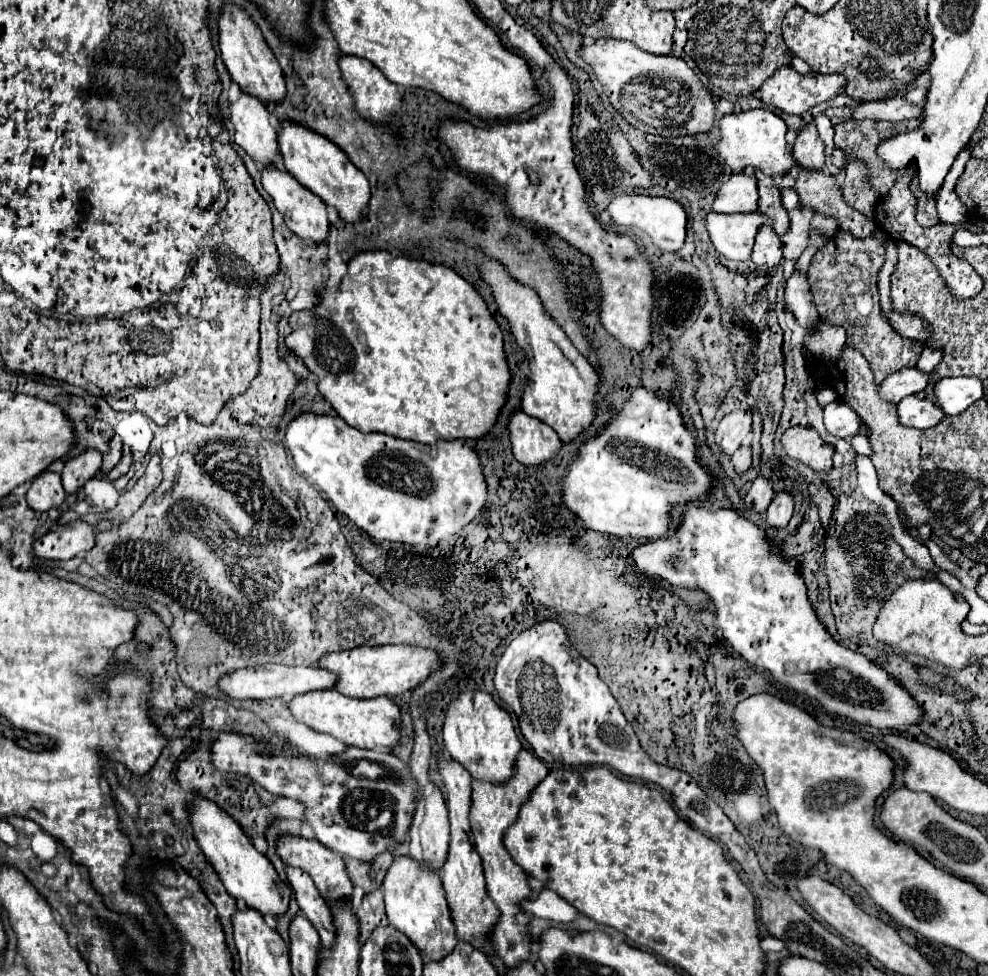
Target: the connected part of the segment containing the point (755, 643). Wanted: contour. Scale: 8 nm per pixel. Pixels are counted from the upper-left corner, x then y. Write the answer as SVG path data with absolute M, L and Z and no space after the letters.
M692 504L690 510L684 514L684 524L676 530L672 538L654 540L638 546L632 552L632 558L638 564L638 570L646 574L664 578L670 584L704 590L718 608L718 624L724 632L724 638L740 656L768 670L776 682L788 686L790 690L802 692L818 700L828 712L880 730L904 730L922 722L924 712L920 704L900 684L900 680L888 674L880 664L838 644L832 638L832 634L818 620L808 600L806 584L798 568L800 562L796 558L786 558L780 548L770 542L766 532L744 516L732 510L712 510L700 504Z

